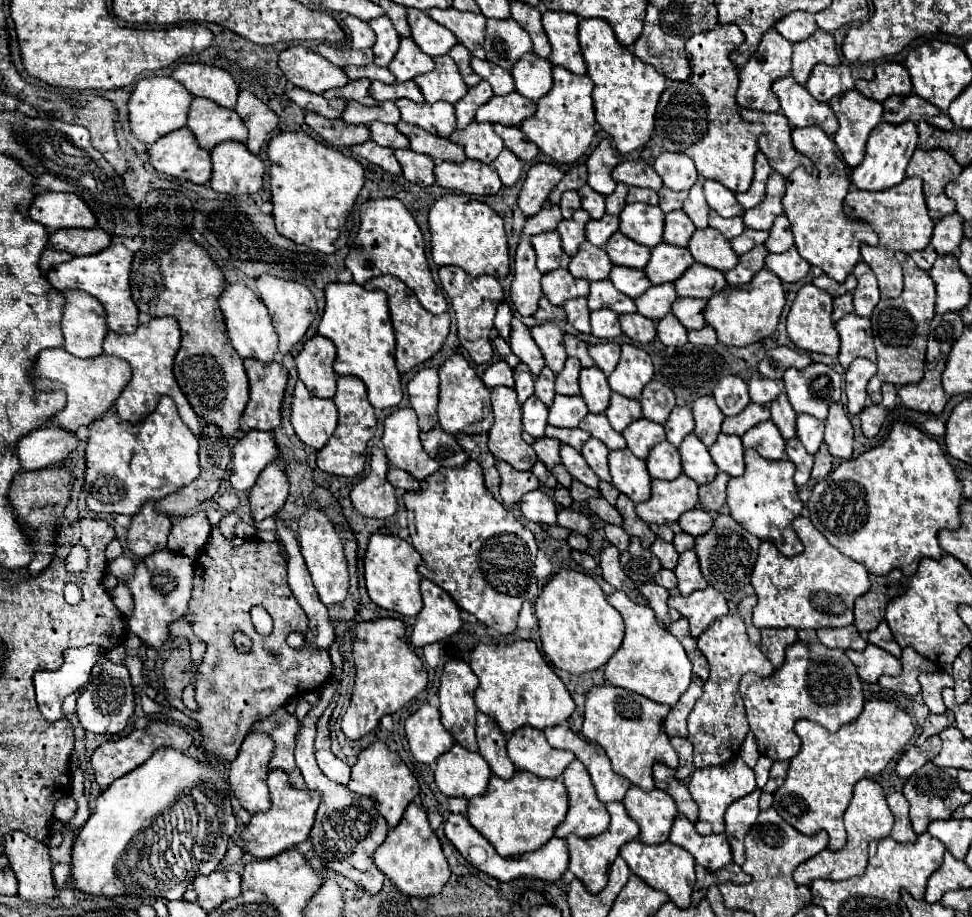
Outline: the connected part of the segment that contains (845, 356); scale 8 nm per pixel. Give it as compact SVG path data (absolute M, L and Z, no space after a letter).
M850 313L842 317L840 321L836 321L836 331L842 341L838 361L844 369L848 369L856 357L866 357L876 363L876 351L872 343L872 331L870 331L868 317Z

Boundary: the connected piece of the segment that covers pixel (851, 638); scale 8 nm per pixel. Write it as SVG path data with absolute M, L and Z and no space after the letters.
M854 625L848 627L826 627L818 629L818 641L826 647L840 647L840 649L864 649L868 643L860 637Z

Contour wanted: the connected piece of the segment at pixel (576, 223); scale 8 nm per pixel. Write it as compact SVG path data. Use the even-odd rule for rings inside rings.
M578 209L572 219L562 219L560 225L556 227L556 231L560 233L562 237L562 249L564 253L568 253L570 257L578 251L580 243L586 241L586 235L584 235L584 225L590 221L588 213L584 213L584 209Z

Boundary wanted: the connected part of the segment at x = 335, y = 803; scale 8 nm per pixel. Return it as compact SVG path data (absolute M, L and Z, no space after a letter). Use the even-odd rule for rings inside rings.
M336 681L326 683L322 687L320 705L312 707L308 711L308 715L302 721L298 721L300 731L296 735L296 753L294 753L296 765L298 765L298 769L306 781L306 787L322 793L322 801L320 801L320 807L316 811L314 831L310 831L310 839L314 843L314 853L318 857L322 857L322 863L326 869L352 879L354 883L362 885L368 893L378 893L384 885L384 873L374 865L372 855L384 843L386 833L388 833L388 823L384 821L384 817L380 817L380 813L376 813L374 801L370 797L360 797L358 793L352 793L344 785L330 781L328 777L324 777L324 773L320 773L320 767L314 761L316 721L324 713L324 709L328 707L336 685L338 685Z

